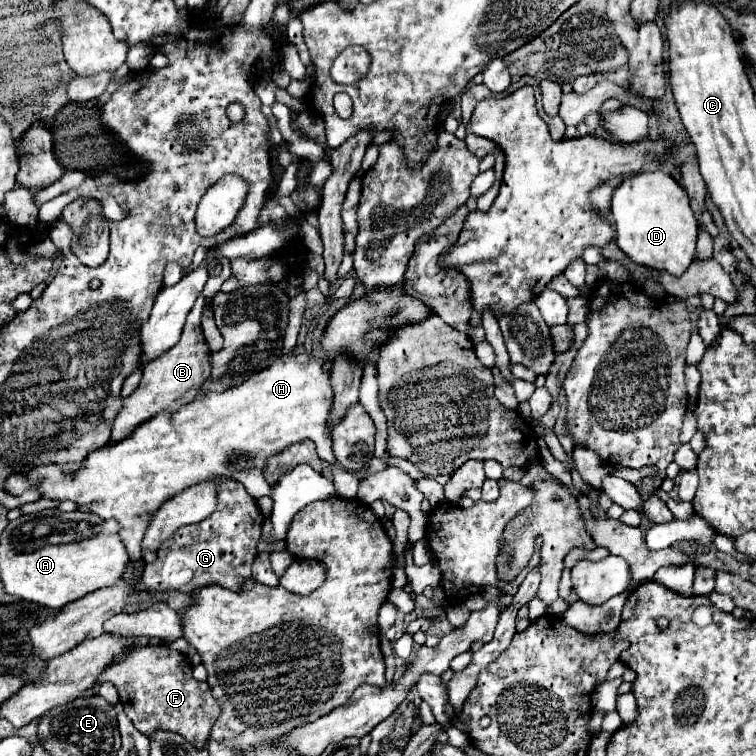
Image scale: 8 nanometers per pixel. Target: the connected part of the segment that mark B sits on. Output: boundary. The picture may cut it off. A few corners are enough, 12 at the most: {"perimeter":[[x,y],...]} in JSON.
{"perimeter":[[205,298],[179,344],[143,368],[123,400],[109,442],[145,420],[177,412],[209,378],[201,330]]}

